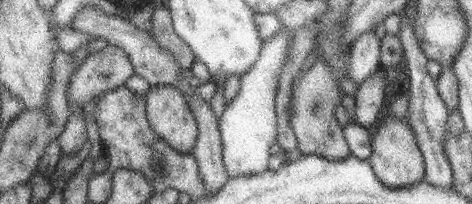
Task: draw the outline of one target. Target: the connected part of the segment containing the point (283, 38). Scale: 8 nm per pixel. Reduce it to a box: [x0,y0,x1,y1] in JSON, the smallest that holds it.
[217,27,288,179]

